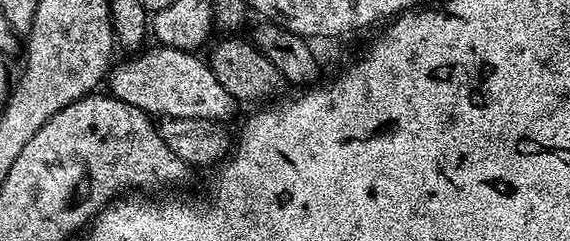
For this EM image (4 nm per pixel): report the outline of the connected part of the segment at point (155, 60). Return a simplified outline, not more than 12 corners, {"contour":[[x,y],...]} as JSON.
{"contour":[[154,45],[110,94],[150,115],[211,119],[237,102],[194,52]]}

